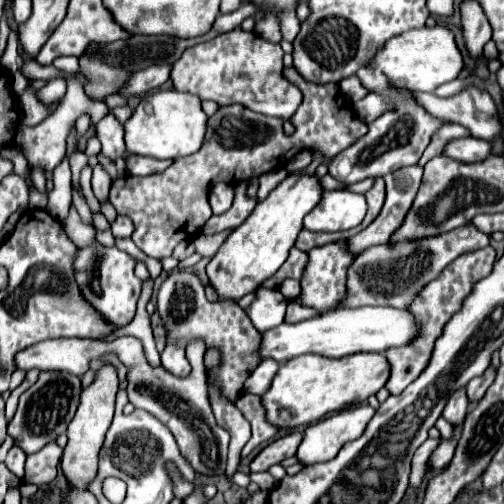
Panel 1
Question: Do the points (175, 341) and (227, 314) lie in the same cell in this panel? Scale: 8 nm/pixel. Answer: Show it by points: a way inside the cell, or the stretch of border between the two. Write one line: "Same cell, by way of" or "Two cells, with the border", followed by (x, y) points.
Same cell, by way of (216, 326)

